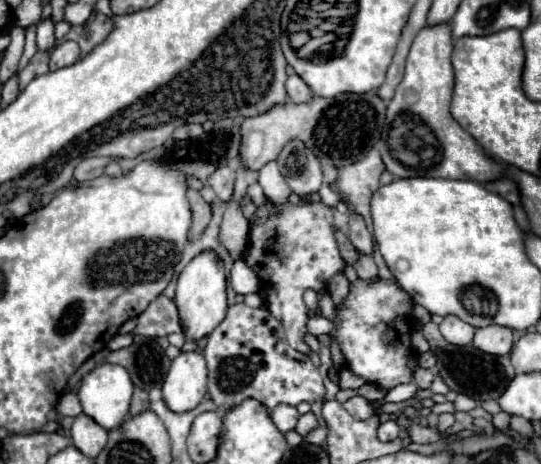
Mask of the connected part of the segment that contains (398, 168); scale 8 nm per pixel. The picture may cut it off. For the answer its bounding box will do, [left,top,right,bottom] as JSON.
[377,22,503,182]

